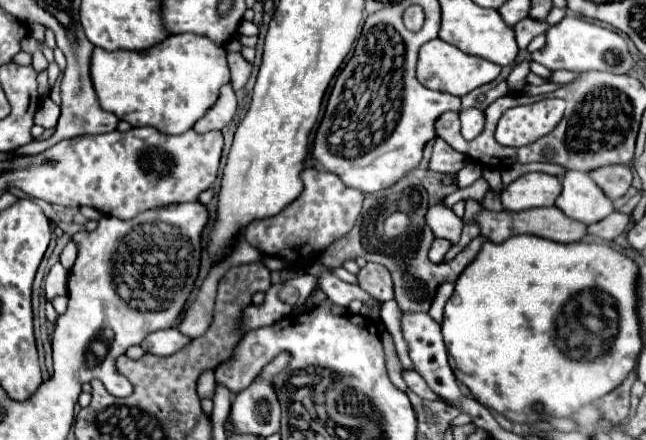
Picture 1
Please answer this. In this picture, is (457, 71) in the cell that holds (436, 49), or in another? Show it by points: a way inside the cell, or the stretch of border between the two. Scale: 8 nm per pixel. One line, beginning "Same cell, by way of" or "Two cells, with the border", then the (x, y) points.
Same cell, by way of (445, 64)

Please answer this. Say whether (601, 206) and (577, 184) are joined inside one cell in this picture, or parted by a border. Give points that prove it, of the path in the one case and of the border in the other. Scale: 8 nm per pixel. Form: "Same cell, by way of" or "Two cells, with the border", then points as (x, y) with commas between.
Same cell, by way of (600, 204)

